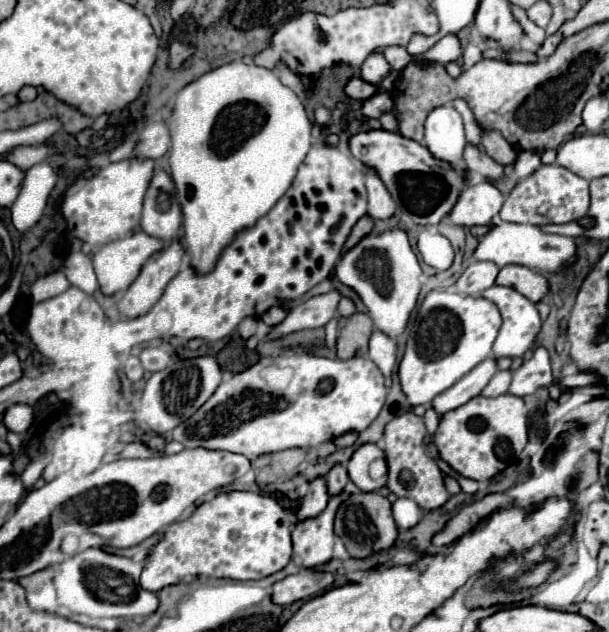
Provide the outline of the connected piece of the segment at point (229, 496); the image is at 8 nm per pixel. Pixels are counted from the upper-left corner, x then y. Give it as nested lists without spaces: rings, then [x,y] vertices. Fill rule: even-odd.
[[[224,492],[214,500],[200,504],[190,518],[174,522],[162,534],[160,542],[148,552],[140,586],[160,592],[166,586],[180,584],[186,576],[214,576],[232,580],[260,580],[282,570],[292,556],[290,518],[282,506],[256,492]]]

